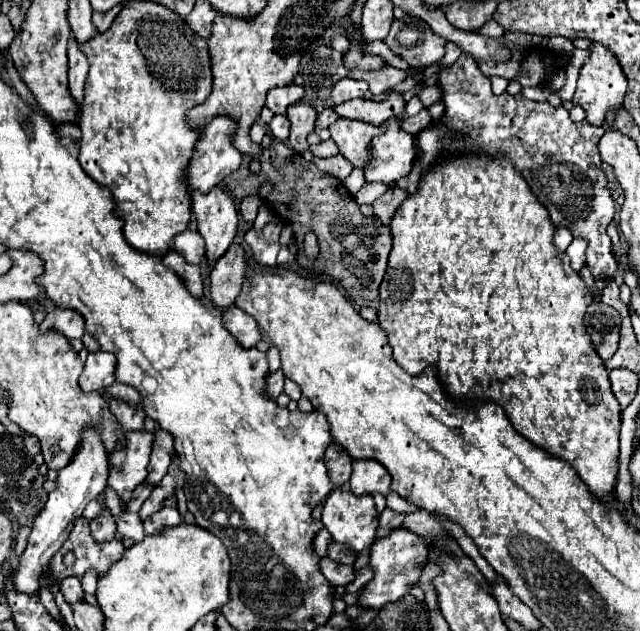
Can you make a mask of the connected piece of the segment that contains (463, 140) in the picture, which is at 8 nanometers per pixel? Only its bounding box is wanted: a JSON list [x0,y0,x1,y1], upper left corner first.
[416,53,618,279]

